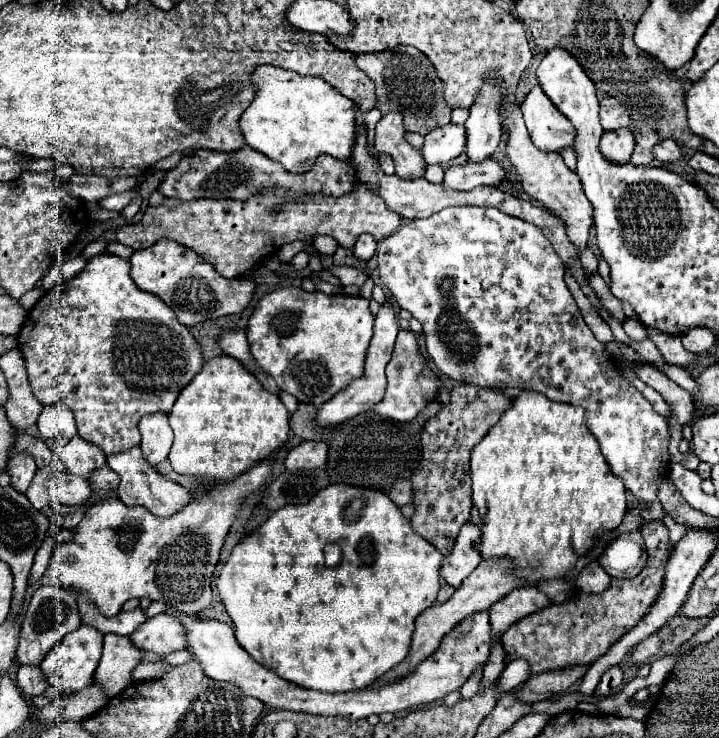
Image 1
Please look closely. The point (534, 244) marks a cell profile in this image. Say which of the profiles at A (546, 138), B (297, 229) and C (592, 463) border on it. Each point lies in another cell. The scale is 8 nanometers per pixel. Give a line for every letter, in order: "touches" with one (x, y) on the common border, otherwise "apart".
A: apart
B: touches (391, 233)
C: touches (587, 427)

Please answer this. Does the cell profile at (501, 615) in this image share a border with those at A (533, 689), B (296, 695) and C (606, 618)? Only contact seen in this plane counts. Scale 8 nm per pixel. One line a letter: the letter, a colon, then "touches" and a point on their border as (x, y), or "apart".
A: apart
B: touches (490, 625)
C: touches (525, 616)

